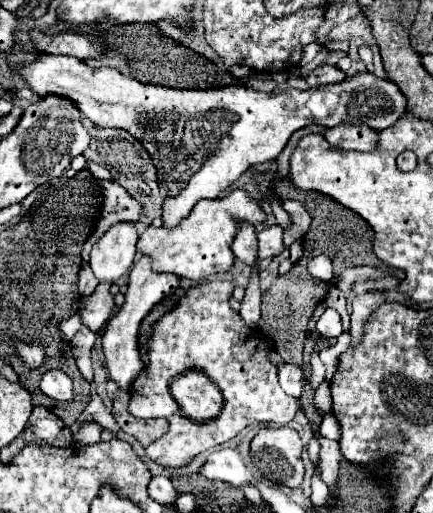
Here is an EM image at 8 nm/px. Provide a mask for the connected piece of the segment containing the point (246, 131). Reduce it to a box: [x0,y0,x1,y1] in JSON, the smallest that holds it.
[17,54,407,228]

